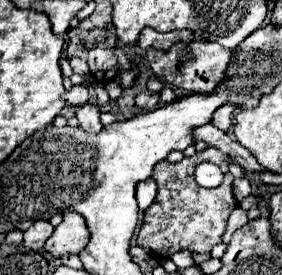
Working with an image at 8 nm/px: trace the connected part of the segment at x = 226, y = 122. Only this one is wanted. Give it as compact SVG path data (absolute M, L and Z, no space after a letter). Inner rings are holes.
M223 104L221 108L217 108L217 110L213 112L211 122L213 122L215 126L221 126L223 130L229 130L229 128L231 128L231 116L233 116L233 114L235 114L235 106Z

